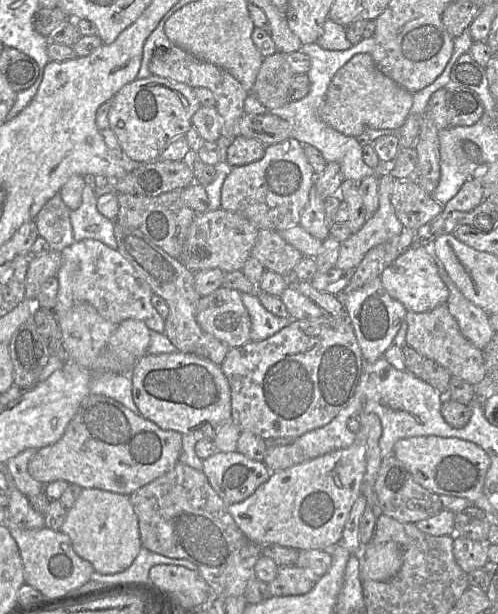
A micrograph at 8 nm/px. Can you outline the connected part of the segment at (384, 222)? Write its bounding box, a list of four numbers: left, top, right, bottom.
[336,165,403,270]

